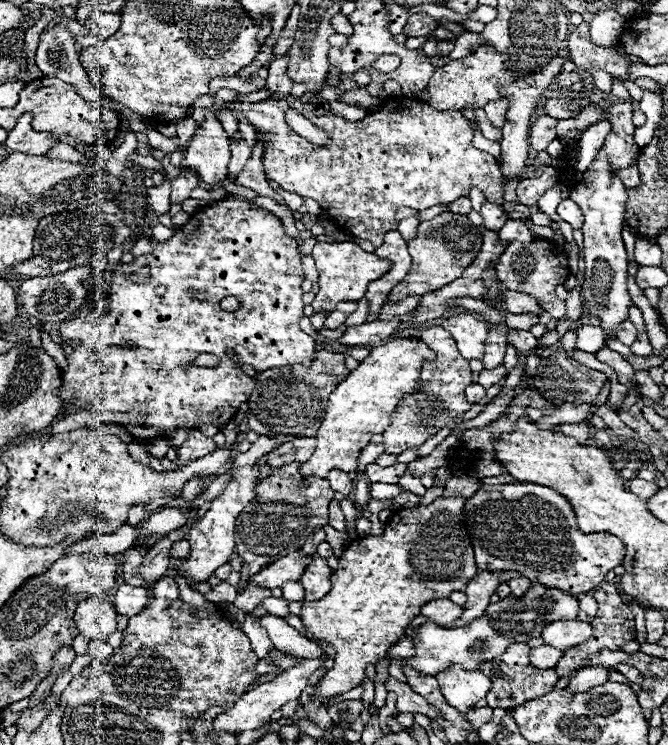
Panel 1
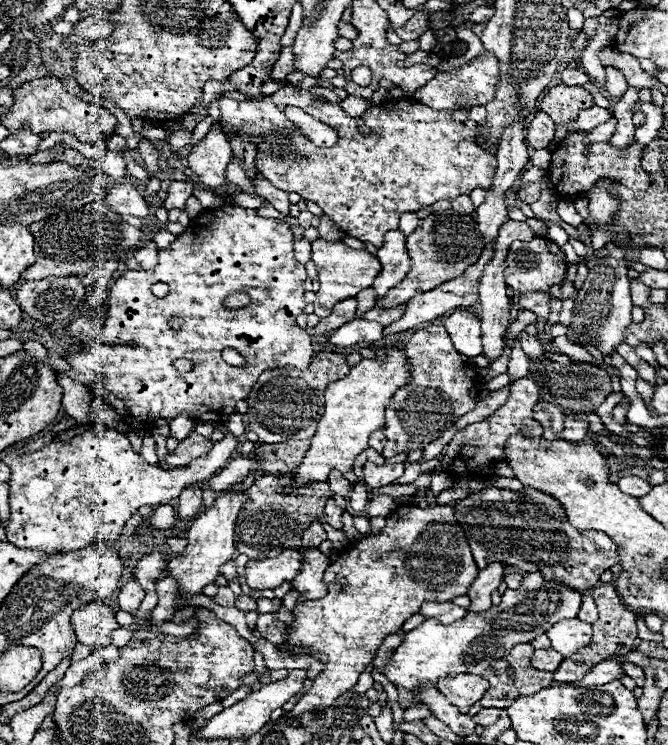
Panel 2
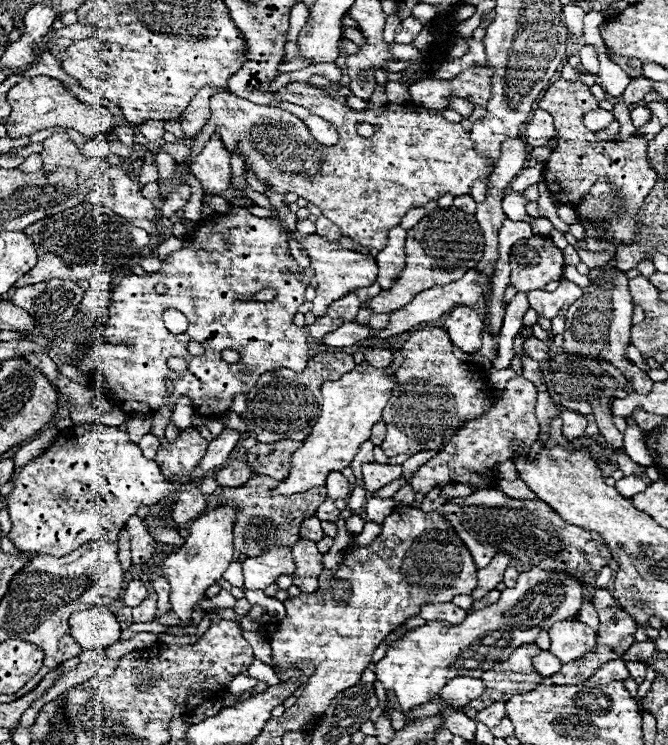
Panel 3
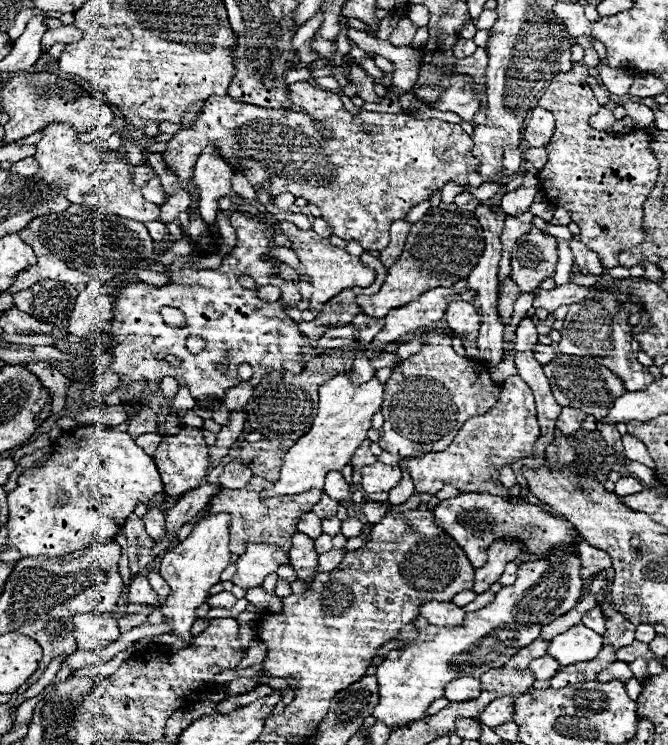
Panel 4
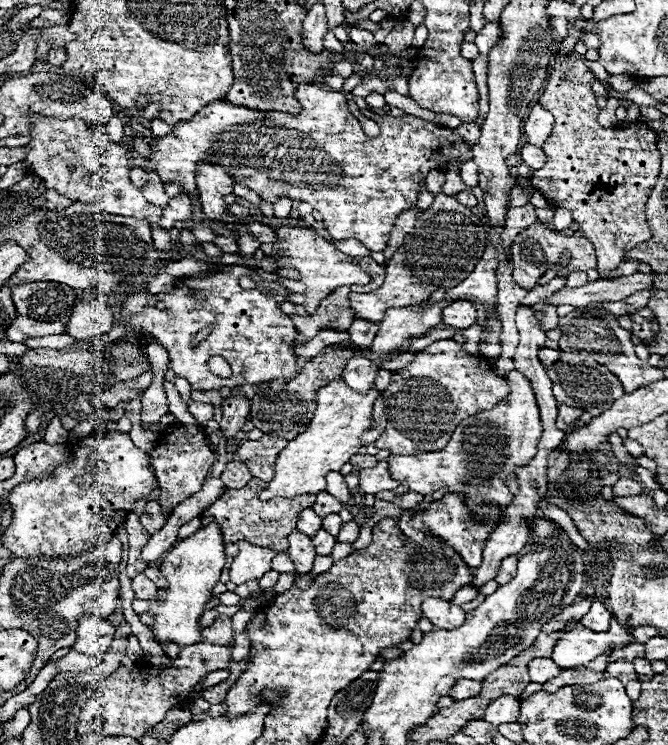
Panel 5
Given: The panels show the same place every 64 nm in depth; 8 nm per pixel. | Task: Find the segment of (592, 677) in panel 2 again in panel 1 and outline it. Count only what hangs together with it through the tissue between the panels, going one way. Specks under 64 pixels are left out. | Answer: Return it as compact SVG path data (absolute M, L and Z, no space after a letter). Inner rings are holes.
M596 666L596 668L582 668L576 672L576 676L570 678L566 690L568 692L588 692L590 688L608 682L608 668Z

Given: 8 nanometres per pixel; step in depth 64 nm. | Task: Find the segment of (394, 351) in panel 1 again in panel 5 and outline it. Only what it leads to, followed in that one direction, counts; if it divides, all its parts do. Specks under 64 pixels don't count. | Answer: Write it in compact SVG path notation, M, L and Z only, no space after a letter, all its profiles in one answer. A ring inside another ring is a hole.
M342 378L332 380L330 384L320 388L316 398L318 406L312 422L278 454L274 468L276 476L270 486L258 494L258 498L272 500L276 496L292 498L300 494L322 492L326 488L326 472L340 472L340 468L350 462L350 458L360 450L362 434L370 428L370 414L378 396L380 392L376 386L372 386L366 394L360 394L354 392Z

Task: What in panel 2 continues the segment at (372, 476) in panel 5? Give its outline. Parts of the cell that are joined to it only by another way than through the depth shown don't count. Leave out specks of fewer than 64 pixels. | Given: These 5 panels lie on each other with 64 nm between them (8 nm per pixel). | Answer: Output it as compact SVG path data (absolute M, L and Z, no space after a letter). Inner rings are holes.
M374 462L364 464L364 482L368 488L380 488L396 482L404 474L404 464L384 464L378 466Z

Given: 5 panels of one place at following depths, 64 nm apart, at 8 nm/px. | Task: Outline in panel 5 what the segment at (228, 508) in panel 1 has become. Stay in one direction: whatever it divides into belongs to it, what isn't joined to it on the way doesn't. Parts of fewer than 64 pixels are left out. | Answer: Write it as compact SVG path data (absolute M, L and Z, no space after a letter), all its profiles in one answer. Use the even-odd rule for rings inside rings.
M208 524L198 528L192 536L178 542L160 562L160 572L168 580L168 590L158 594L158 600L150 600L150 614L156 622L150 626L154 640L160 644L196 644L200 642L198 618L204 612L204 604L212 598L212 588L220 580L220 572L226 564L224 538L220 524Z

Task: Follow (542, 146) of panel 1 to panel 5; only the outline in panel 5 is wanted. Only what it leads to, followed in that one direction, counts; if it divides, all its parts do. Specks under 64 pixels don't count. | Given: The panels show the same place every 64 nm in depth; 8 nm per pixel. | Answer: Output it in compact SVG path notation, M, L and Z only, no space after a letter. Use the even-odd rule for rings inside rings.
M536 104L530 110L528 120L524 122L524 136L526 136L528 144L542 146L548 140L552 126L554 126L554 116L550 116L550 112L546 112L540 104Z

